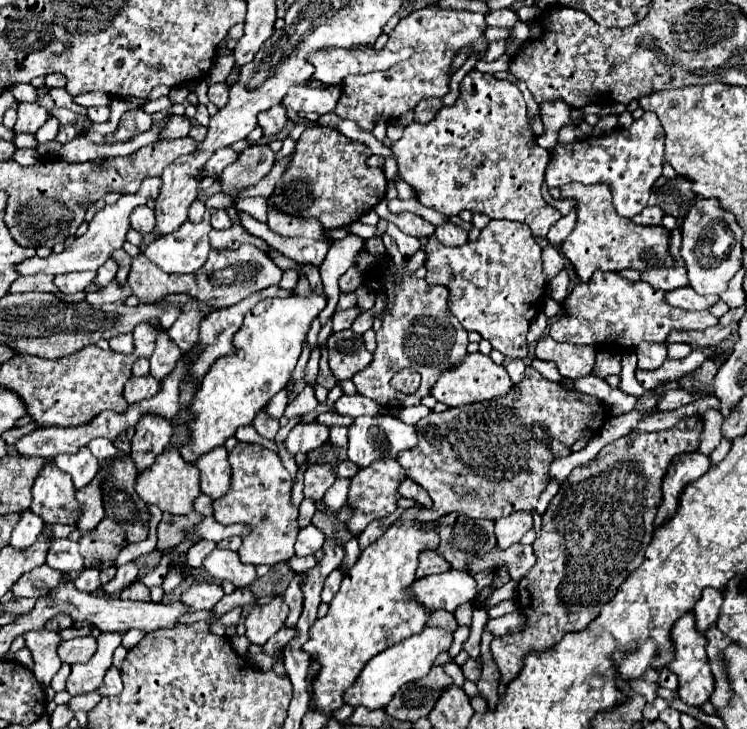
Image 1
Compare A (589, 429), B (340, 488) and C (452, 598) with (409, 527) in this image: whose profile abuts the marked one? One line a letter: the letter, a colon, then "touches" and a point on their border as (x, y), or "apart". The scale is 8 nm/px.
A: touches (419, 519)
B: apart
C: touches (416, 599)

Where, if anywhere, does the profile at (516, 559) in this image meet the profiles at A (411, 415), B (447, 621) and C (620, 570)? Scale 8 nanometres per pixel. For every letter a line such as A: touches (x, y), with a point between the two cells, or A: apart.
A: apart
B: apart
C: touches (533, 564)

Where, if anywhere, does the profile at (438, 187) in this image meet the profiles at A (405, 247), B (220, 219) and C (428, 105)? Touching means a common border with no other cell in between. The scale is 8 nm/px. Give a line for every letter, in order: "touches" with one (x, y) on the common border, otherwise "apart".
A: apart
B: apart
C: touches (430, 119)

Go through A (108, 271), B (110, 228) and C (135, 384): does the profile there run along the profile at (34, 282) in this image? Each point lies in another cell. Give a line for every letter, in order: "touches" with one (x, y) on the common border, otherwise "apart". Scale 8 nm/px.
A: apart
B: touches (37, 273)
C: apart

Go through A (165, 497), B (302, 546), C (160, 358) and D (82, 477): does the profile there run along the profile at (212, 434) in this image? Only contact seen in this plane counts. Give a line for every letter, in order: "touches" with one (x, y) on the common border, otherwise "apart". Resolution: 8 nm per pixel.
A: touches (184, 457)
B: apart
C: apart
D: apart

